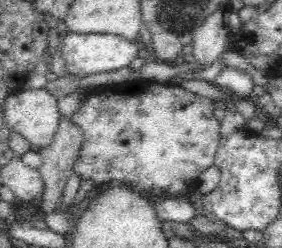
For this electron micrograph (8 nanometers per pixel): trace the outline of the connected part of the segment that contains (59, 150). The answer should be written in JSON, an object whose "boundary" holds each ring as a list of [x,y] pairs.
{"boundary":[[[61,118],[53,141],[39,151],[42,164],[38,172],[43,181],[43,193],[38,200],[38,209],[48,214],[58,210],[67,179],[75,160],[79,157],[82,133],[71,119]]]}

